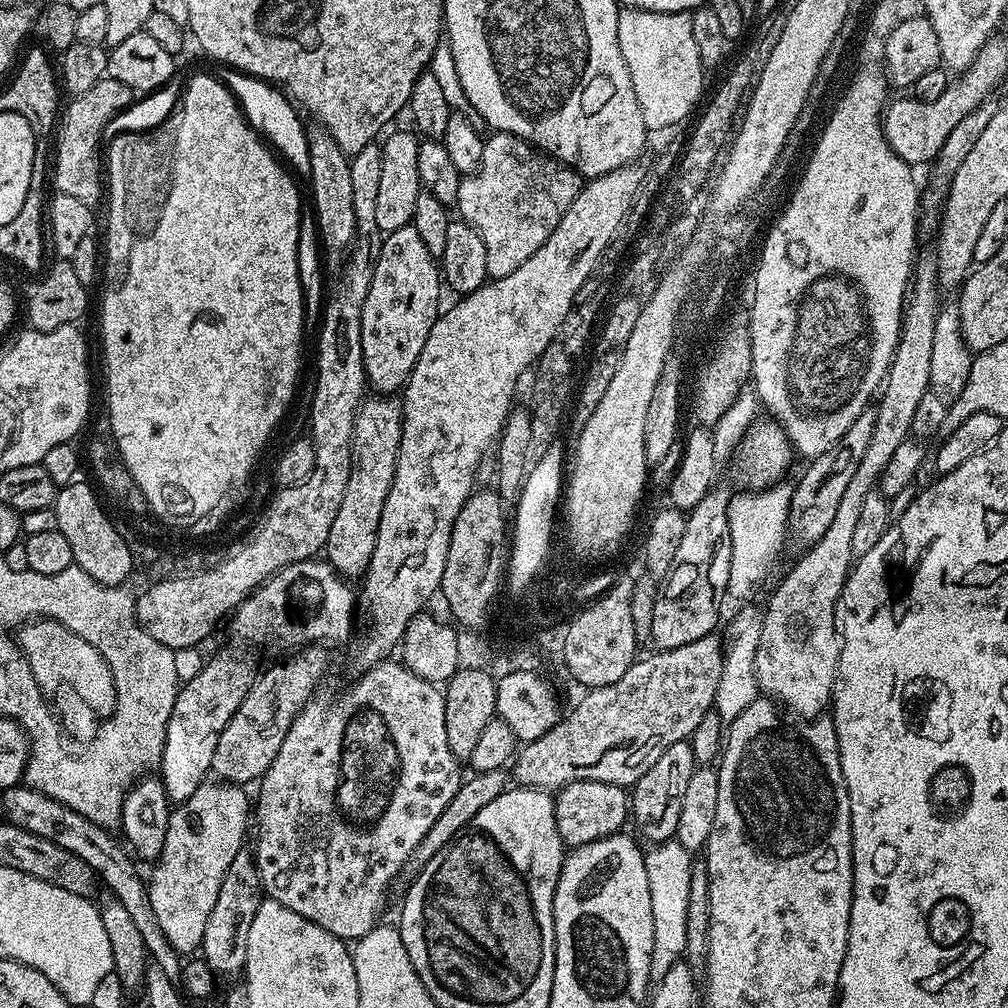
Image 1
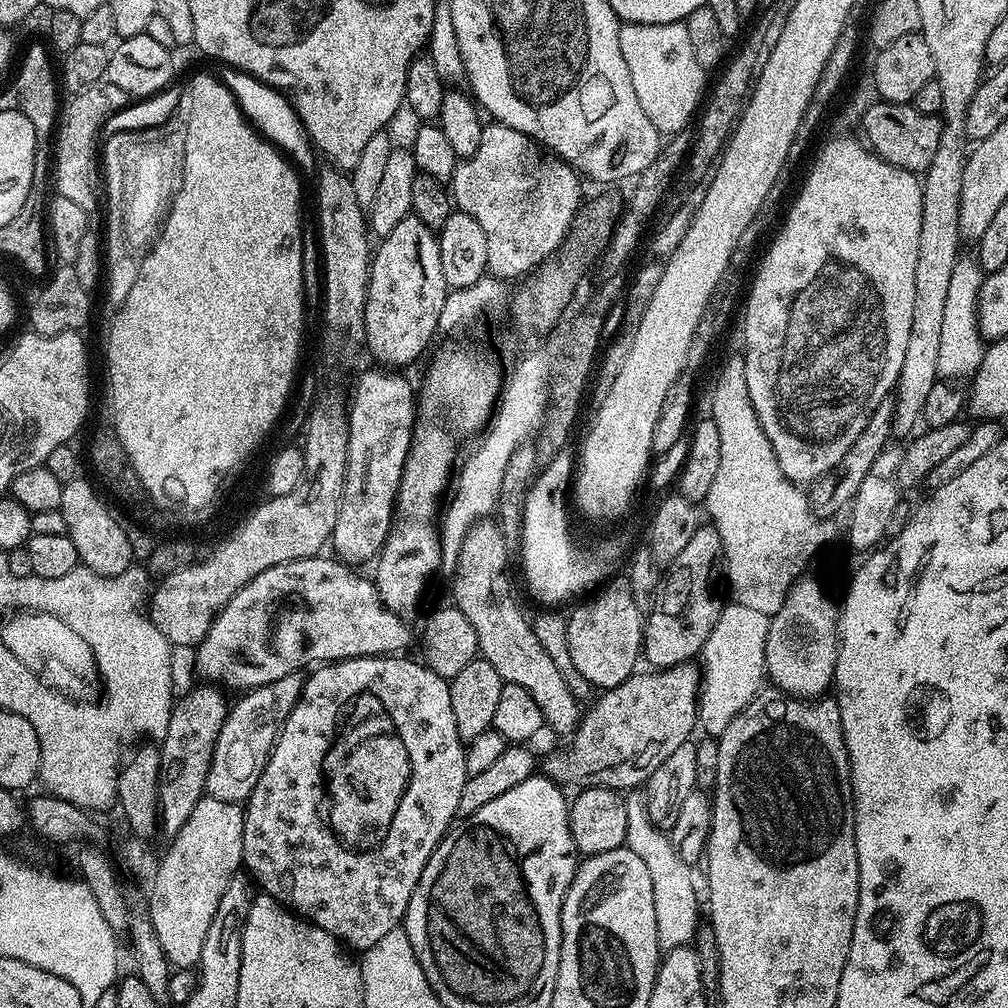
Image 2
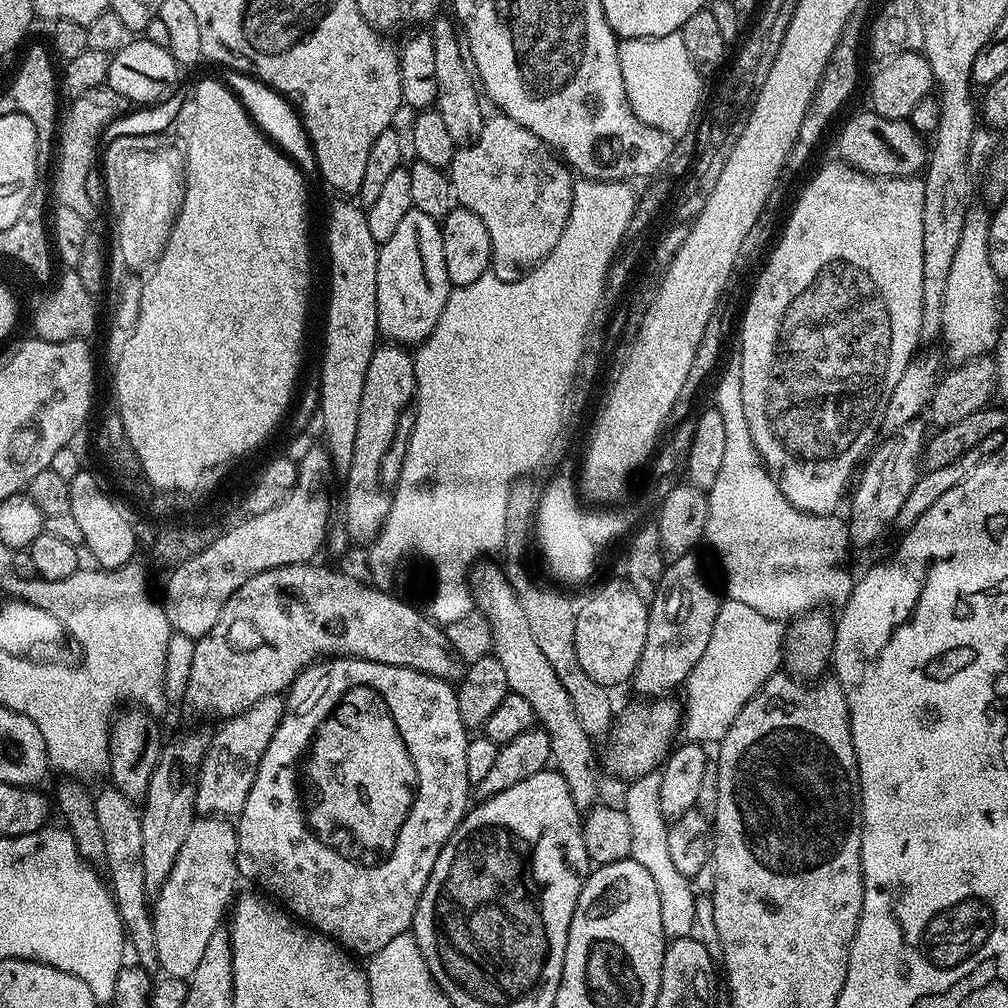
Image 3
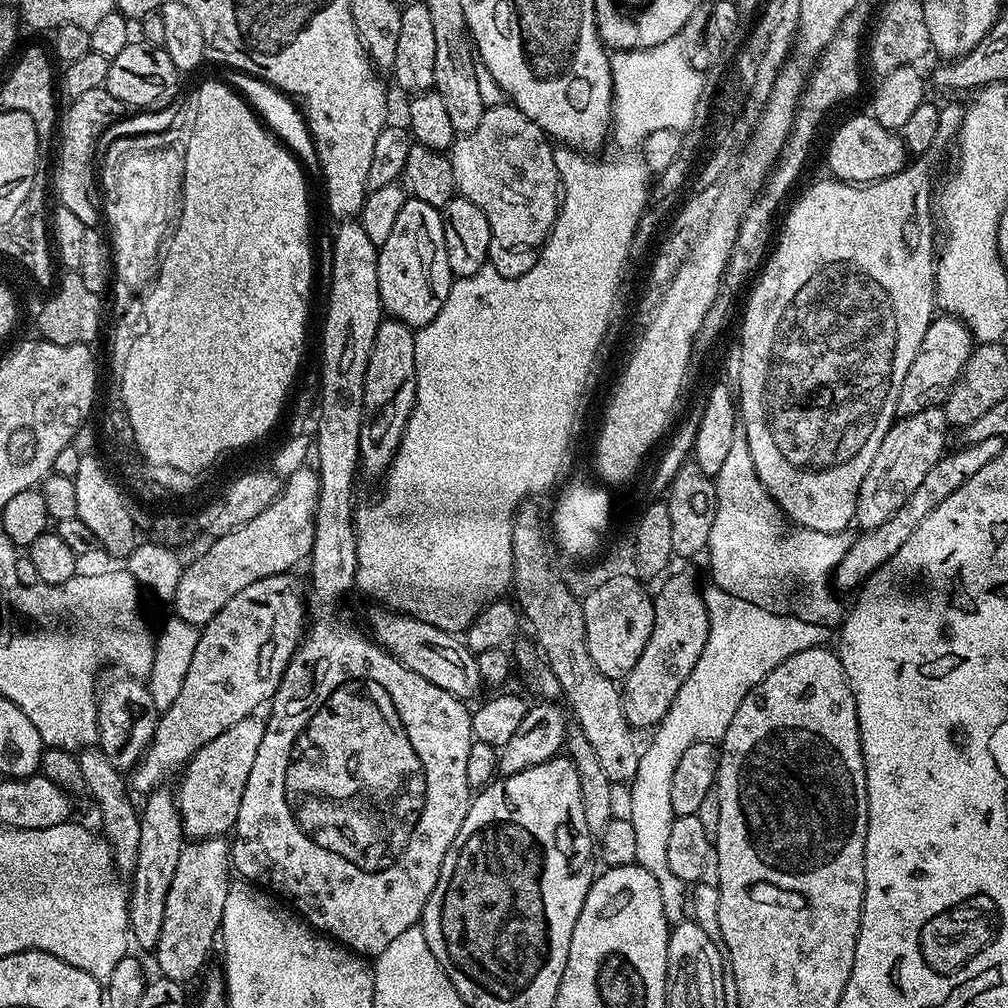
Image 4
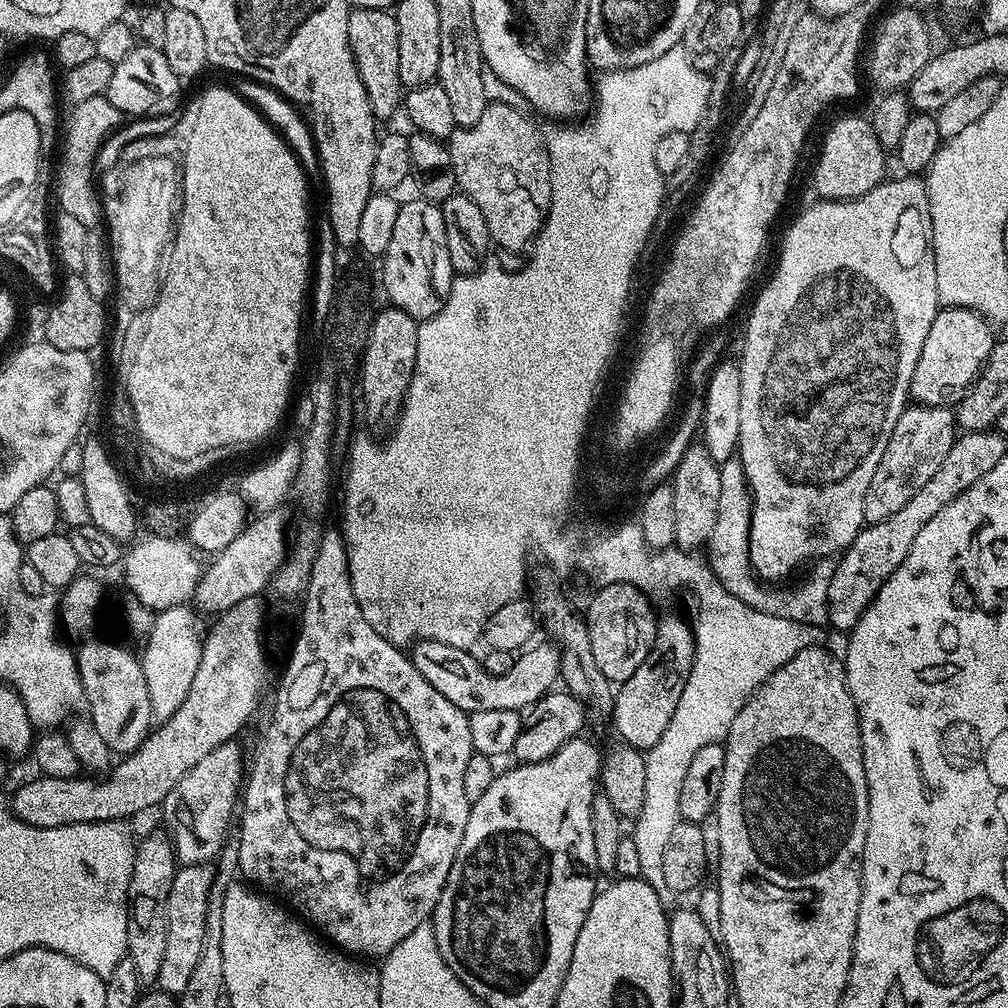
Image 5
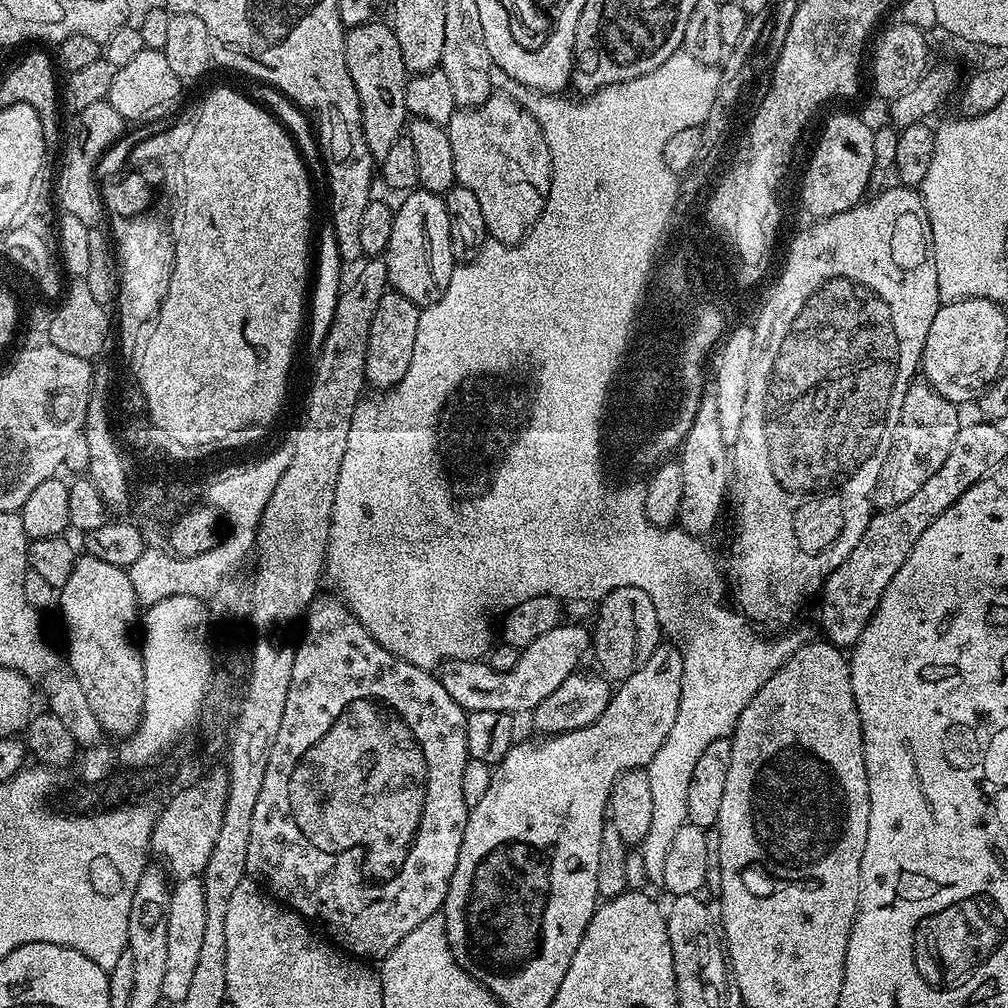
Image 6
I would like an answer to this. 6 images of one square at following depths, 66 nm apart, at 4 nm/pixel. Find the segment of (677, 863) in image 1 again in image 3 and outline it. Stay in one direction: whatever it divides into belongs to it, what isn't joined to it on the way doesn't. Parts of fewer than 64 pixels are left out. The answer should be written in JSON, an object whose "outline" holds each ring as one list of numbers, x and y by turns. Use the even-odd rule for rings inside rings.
{"outline":[[656,772,639,776,631,781,624,792,622,807,630,822,631,859,638,862,654,878,654,886,658,886,658,902,662,902,662,930,669,941,683,936,693,935,692,927,696,924,696,896,692,893,693,881,674,867,670,862,670,850,666,847,669,821,662,814,660,801,660,778]]}

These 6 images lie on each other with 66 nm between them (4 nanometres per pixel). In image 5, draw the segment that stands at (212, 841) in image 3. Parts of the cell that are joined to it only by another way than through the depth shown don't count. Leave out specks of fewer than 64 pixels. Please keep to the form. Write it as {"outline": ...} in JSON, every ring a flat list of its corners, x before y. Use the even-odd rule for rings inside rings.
{"outline":[[211,863,186,864,177,871,174,886,170,886,170,906,166,906,166,954,162,970,158,970,155,987,179,997,190,982,190,974,202,954,202,938,206,934,208,899,214,883,214,868]]}

